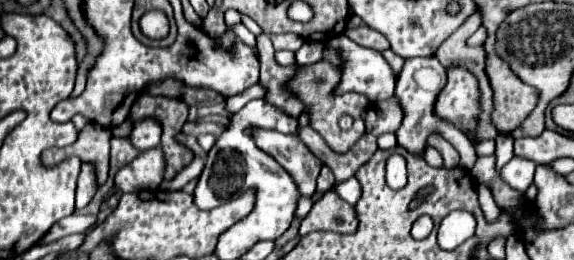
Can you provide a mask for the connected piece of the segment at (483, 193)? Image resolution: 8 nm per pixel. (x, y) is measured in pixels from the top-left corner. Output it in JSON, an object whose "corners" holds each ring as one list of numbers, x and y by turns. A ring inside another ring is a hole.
{"corners":[[479,184,477,186,477,193,481,209,484,211,486,220,489,223,494,222,500,214,500,209,494,201,491,190,486,185]]}

